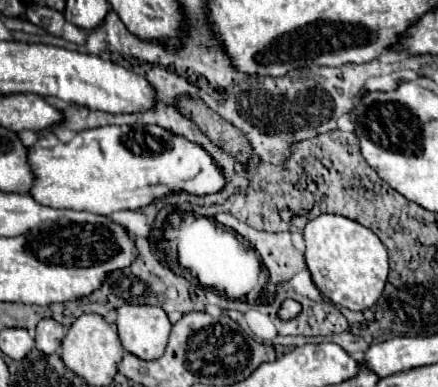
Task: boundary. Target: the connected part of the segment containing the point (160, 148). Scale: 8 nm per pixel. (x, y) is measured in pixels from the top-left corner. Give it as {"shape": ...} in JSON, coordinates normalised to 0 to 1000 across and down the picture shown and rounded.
{"shape":[[[244,323],[226,333],[180,339],[162,364],[144,370],[121,344],[94,349],[89,364],[66,380],[66,421],[80,447],[80,473],[71,504],[94,530],[116,530],[130,540],[203,545],[226,556],[253,556],[263,545],[308,545],[326,540],[358,514],[377,514],[400,499],[432,504],[486,504],[518,478],[505,432],[491,421],[477,390],[454,370],[427,364],[363,323]]]}

